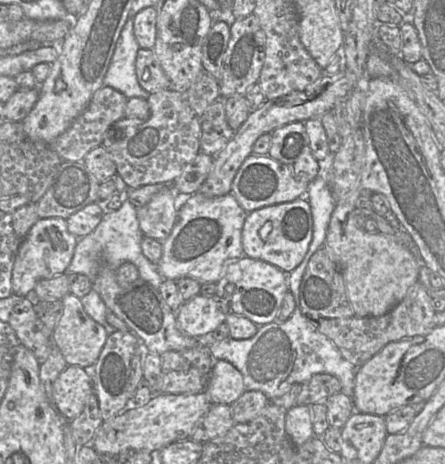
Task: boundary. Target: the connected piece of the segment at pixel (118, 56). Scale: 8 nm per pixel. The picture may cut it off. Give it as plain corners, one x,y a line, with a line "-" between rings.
129,16
121,31
104,77
104,85
121,92
128,99
147,99
150,93
140,86
136,75
136,57
140,46
134,34
134,17

